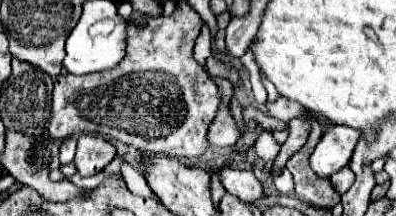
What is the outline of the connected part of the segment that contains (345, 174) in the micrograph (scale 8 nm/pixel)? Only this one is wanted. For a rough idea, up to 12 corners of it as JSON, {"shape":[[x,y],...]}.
{"shape":[[350,167],[332,175],[336,191],[348,191],[354,183]]}

